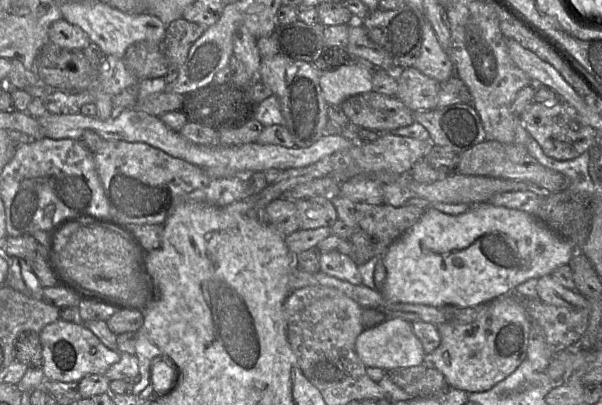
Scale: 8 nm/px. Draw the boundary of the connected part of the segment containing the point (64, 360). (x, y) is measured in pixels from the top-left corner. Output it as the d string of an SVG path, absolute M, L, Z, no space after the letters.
M62 319L46 325L39 333L42 345L42 369L49 381L79 382L91 374L105 374L120 360L117 350L106 347L99 338L82 324Z

